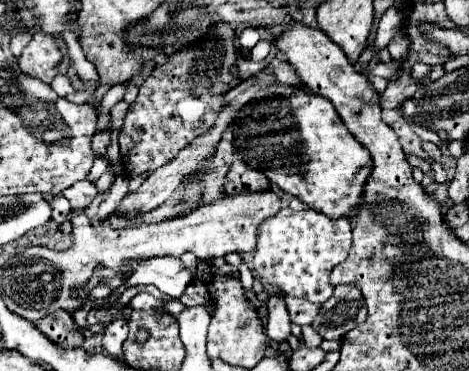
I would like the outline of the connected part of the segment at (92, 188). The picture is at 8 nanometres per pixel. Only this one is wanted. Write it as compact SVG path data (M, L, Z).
M86 179L78 181L76 185L72 185L64 191L64 197L70 201L72 209L76 209L76 211L90 207L90 203L94 201L96 195L100 195L100 189L92 181L86 181Z

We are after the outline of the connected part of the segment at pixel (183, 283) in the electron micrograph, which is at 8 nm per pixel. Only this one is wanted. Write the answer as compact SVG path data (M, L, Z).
M152 257L152 259L144 259L144 261L128 261L122 271L126 271L130 267L134 267L134 273L128 277L126 285L156 285L162 293L168 293L170 297L176 297L176 299L182 297L182 293L186 291L186 287L194 281L194 275L184 267L184 263L178 257Z

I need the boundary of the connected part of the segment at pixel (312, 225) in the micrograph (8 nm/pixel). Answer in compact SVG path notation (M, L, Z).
M284 207L274 217L262 221L258 227L252 269L262 283L278 287L282 295L302 297L312 303L324 303L334 293L330 273L348 257L350 247L352 227L348 219L332 221L330 217L312 209L292 211Z

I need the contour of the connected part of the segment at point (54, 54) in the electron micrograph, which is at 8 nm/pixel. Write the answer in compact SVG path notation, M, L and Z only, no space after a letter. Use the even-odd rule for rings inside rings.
M36 31L32 41L20 55L18 65L24 75L36 77L44 83L52 83L52 79L58 75L60 61L62 61L62 53L54 37L48 33Z

